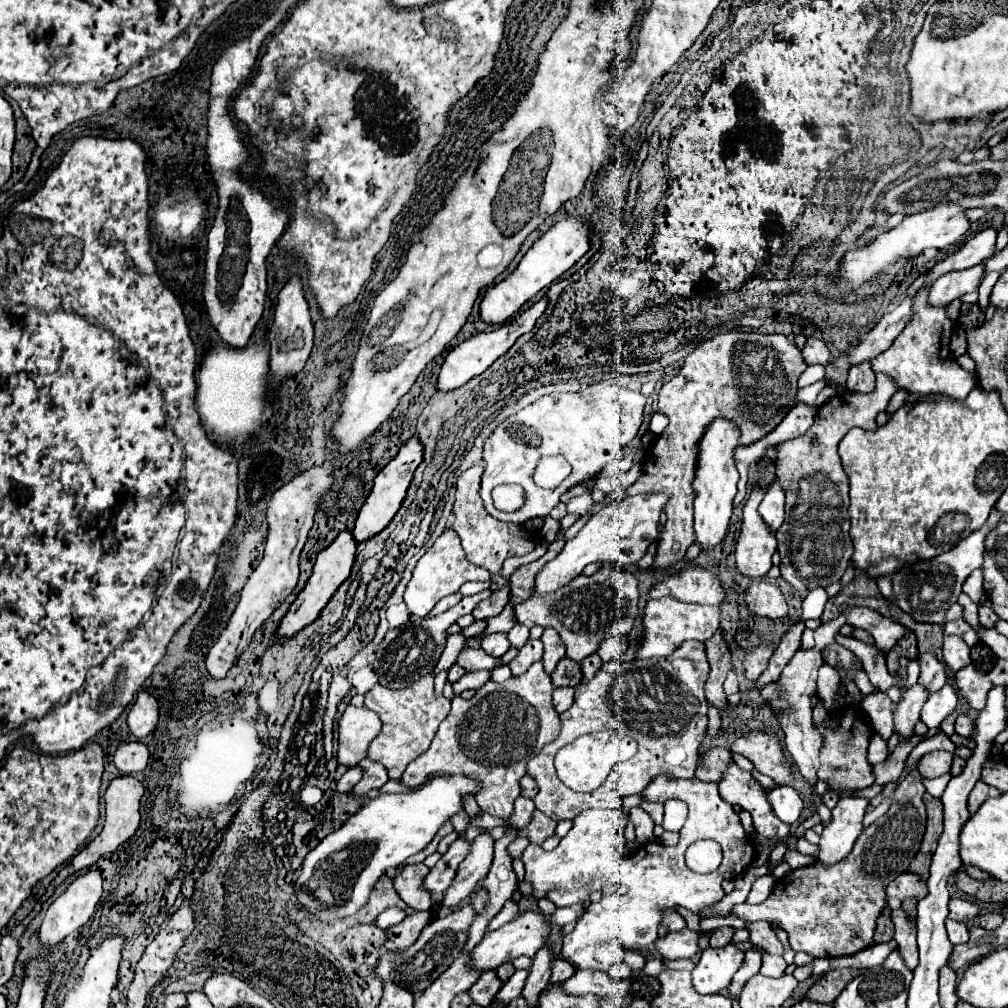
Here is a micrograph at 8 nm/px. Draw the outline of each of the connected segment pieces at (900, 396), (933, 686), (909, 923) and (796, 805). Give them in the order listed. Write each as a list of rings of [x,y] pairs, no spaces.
[[[898,390],[893,397],[891,398],[889,405],[887,407],[887,413],[890,415],[897,411],[900,407],[905,404],[905,401],[908,397],[909,393],[906,390]]]
[[[921,653],[921,657],[919,657],[919,667],[921,667],[919,685],[923,685],[929,693],[939,691],[939,689],[947,683],[945,669],[943,669],[943,665],[935,659],[935,655],[931,655],[931,653]]]
[[[897,909],[895,911],[895,941],[899,943],[899,953],[911,971],[918,965],[916,936],[916,919],[909,916],[903,909]]]
[[[777,787],[769,791],[769,799],[771,799],[771,807],[775,809],[781,821],[791,825],[799,819],[803,811],[803,799],[793,787]]]

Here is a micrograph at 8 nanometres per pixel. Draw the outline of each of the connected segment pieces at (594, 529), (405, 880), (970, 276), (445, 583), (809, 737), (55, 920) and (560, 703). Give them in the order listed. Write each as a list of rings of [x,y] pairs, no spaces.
[[[645,493],[645,495],[625,497],[621,501],[613,501],[605,505],[599,513],[595,513],[587,521],[587,525],[573,539],[565,543],[561,553],[537,573],[531,595],[545,597],[549,593],[555,593],[557,589],[569,585],[569,581],[579,577],[583,567],[589,563],[611,561],[612,564],[621,567],[629,563],[637,563],[645,555],[649,543],[657,539],[659,515],[665,503],[667,503],[667,497],[663,493]]]
[[[419,863],[419,865],[405,865],[401,869],[401,873],[397,873],[393,877],[395,891],[415,911],[431,909],[431,899],[429,899],[431,895],[427,891],[423,891],[423,887],[421,887],[423,877],[427,877],[427,873],[429,873],[429,867],[425,863]]]
[[[975,265],[965,271],[951,271],[947,275],[941,275],[929,289],[927,303],[931,307],[945,307],[953,299],[957,299],[963,293],[977,291],[979,279],[983,277],[983,265]]]
[[[445,529],[437,541],[433,543],[433,547],[417,561],[415,569],[413,569],[413,577],[405,589],[405,605],[409,607],[411,615],[417,617],[425,617],[439,599],[453,595],[459,591],[459,587],[467,581],[489,581],[491,575],[487,573],[487,569],[473,565],[467,555],[463,553],[463,547],[459,543],[459,537],[453,529]]]
[[[839,615],[837,619],[833,621],[827,621],[827,623],[821,623],[819,629],[815,629],[815,647],[811,649],[799,649],[795,653],[795,657],[787,663],[787,667],[783,669],[781,677],[779,677],[779,683],[783,687],[783,693],[785,693],[785,701],[789,703],[789,711],[783,709],[783,715],[779,717],[779,725],[783,727],[785,731],[785,737],[787,737],[787,751],[793,755],[795,759],[795,765],[797,769],[801,771],[803,777],[807,777],[811,781],[811,785],[817,781],[817,769],[819,769],[819,747],[821,747],[821,737],[819,733],[815,733],[813,729],[813,721],[811,721],[811,697],[817,693],[815,691],[815,683],[817,683],[817,671],[823,663],[821,659],[821,651],[827,647],[827,645],[833,645],[835,643],[835,637],[839,635],[839,629],[847,623],[845,615]]]
[[[87,871],[87,873],[79,875],[79,877],[75,877],[73,883],[49,905],[49,909],[45,913],[45,919],[43,919],[41,927],[39,927],[39,941],[45,947],[51,947],[51,945],[63,941],[69,933],[83,927],[91,919],[91,915],[95,913],[97,903],[101,901],[101,895],[103,895],[101,871]]]
[[[557,687],[553,691],[553,705],[555,705],[557,713],[563,713],[563,711],[567,711],[571,707],[573,693],[575,693],[575,689],[571,689],[571,687]]]

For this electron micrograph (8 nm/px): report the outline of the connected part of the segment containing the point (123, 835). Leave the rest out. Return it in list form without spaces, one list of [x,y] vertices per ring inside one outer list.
[[[121,775],[121,777],[115,777],[109,787],[107,787],[107,793],[105,793],[105,825],[103,825],[103,831],[85,845],[85,849],[81,849],[73,859],[71,863],[67,865],[67,873],[77,873],[85,867],[91,867],[93,863],[97,863],[97,859],[105,853],[111,853],[115,851],[123,841],[127,841],[139,827],[139,807],[141,807],[141,797],[143,797],[143,785],[139,779],[131,777],[131,775]]]

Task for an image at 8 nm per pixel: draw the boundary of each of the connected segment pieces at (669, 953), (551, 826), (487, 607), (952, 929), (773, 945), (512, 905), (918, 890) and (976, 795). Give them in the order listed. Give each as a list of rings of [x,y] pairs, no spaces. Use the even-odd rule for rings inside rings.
[[[683,929],[677,933],[667,933],[655,941],[655,949],[663,955],[663,959],[689,959],[699,951],[701,933]]]
[[[535,811],[531,823],[529,823],[525,829],[521,829],[519,835],[527,837],[531,843],[541,845],[545,839],[549,839],[549,837],[555,835],[555,825],[557,825],[557,823],[555,823],[553,819],[549,819],[549,817],[543,815],[541,811]]]
[[[497,589],[493,591],[493,595],[485,601],[481,601],[475,609],[473,609],[473,617],[475,619],[487,619],[487,617],[495,617],[503,611],[505,603],[509,599],[509,593],[505,589]]]
[[[947,919],[947,921],[945,921],[945,927],[947,927],[947,935],[949,935],[949,941],[951,941],[953,945],[967,941],[967,937],[969,937],[969,931],[967,931],[967,923],[961,923],[961,921],[953,921],[953,919]]]
[[[757,921],[757,923],[747,923],[749,933],[751,933],[751,943],[763,947],[767,953],[773,955],[783,955],[785,947],[773,933],[773,929],[767,925],[767,921]]]
[[[507,899],[507,901],[505,901],[505,905],[501,907],[501,911],[499,911],[499,913],[491,919],[491,923],[487,925],[487,931],[495,931],[495,929],[503,927],[505,923],[513,921],[517,915],[519,915],[519,905],[517,905],[517,901]]]
[[[911,873],[899,875],[889,887],[887,887],[887,897],[897,897],[897,899],[907,899],[907,897],[917,897],[923,899],[927,895],[927,885],[919,883],[919,877]]]
[[[979,781],[973,791],[969,793],[969,813],[975,813],[979,809],[979,805],[987,799],[987,797],[997,797],[999,791],[991,785],[985,785],[983,781]]]

